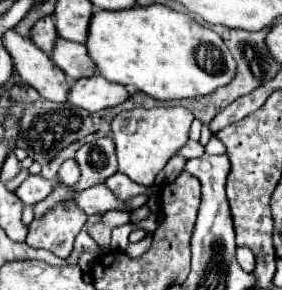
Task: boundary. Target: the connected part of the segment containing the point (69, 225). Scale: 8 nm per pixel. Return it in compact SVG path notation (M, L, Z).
M58 206L40 220L32 220L28 226L26 244L32 248L44 248L60 258L66 258L72 250L74 238L86 224L86 214L76 206Z

